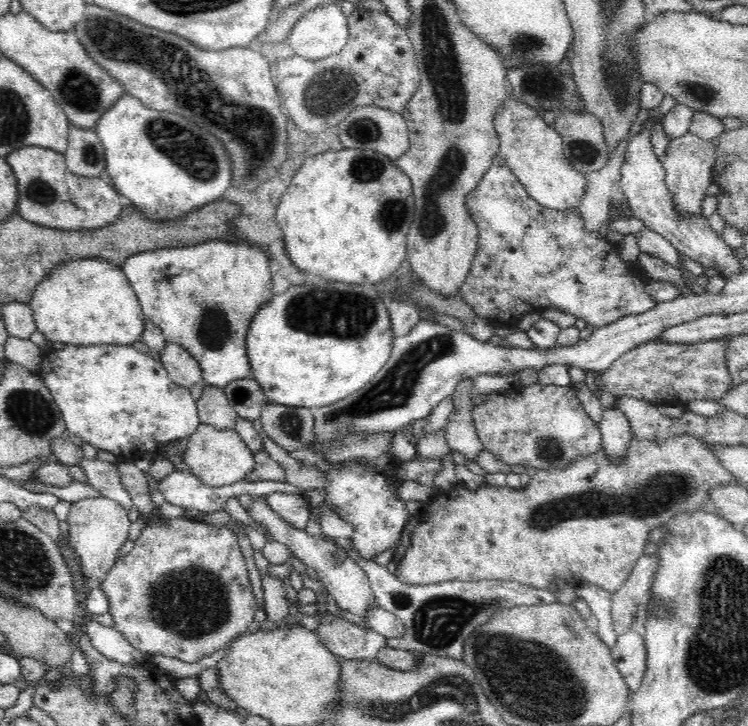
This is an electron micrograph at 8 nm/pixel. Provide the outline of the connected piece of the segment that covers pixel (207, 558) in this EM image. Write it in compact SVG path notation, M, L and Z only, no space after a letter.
M184 516L148 519L134 543L136 546L117 558L99 585L110 600L109 613L116 623L114 628L137 650L150 656L162 655L196 663L234 643L255 626L257 602L246 559L232 529L202 524Z

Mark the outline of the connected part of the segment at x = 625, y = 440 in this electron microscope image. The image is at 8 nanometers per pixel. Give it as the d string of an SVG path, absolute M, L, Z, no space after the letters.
M612 404L610 409L603 412L599 428L602 439L601 448L605 455L613 462L620 462L626 456L628 444L633 438L628 418L622 411L613 408Z

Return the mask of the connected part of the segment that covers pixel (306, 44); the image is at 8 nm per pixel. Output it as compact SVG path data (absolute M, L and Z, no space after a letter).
M339 2L318 5L316 8L303 12L303 15L295 22L286 40L286 49L292 54L317 61L338 54L346 46L348 36L348 17L344 15Z

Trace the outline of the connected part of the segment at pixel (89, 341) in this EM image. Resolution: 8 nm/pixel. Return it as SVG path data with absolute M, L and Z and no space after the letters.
M102 257L72 259L56 265L38 284L30 300L36 330L50 342L75 345L132 345L141 340L145 323L136 292L126 273Z

